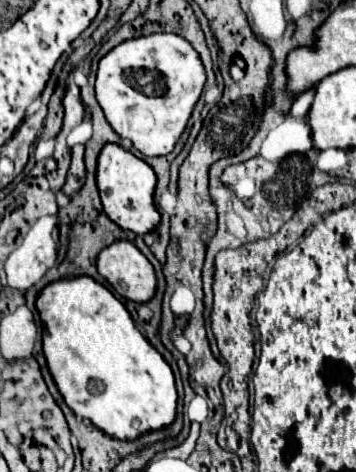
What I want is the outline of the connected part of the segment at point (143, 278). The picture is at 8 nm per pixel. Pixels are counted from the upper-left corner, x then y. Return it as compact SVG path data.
M116 240L98 254L98 272L128 300L148 302L154 296L154 268L128 240Z

